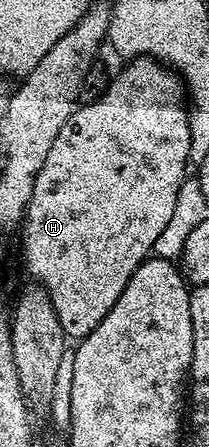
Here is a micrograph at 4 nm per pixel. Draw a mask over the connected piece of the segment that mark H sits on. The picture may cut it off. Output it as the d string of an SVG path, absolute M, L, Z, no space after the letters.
M148 57L135 59L124 64L125 68L116 76L109 80L109 87L101 98L93 103L78 106L76 111L67 117L67 125L59 129L59 137L55 137L55 145L51 145L51 153L47 153L47 161L43 161L43 169L35 176L35 189L31 193L29 207L25 211L25 217L20 224L21 231L21 255L25 258L25 267L34 275L36 282L49 290L51 301L55 305L55 313L63 325L66 336L70 340L79 341L79 333L87 335L87 329L93 331L107 317L107 313L119 301L119 293L131 281L135 269L140 263L150 258L155 241L171 221L175 210L181 183L187 178L185 166L191 163L189 158L189 146L191 145L191 129L189 128L189 112L183 100L186 98L187 91L183 86L183 80L176 71L170 69L166 64Z

